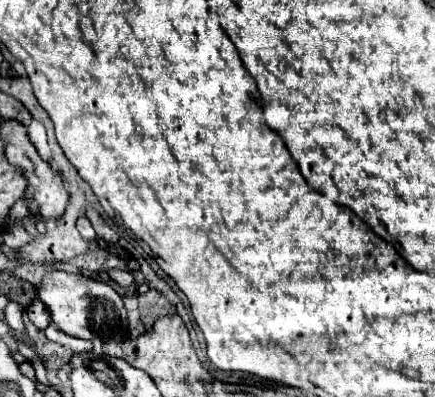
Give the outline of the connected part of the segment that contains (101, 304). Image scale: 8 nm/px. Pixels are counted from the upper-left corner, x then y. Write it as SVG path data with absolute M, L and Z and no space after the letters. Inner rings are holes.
M50 271L42 277L36 287L38 299L46 305L52 323L74 337L82 339L124 339L124 331L128 327L126 309L122 297L106 283L92 281L84 275L74 275L66 271Z

